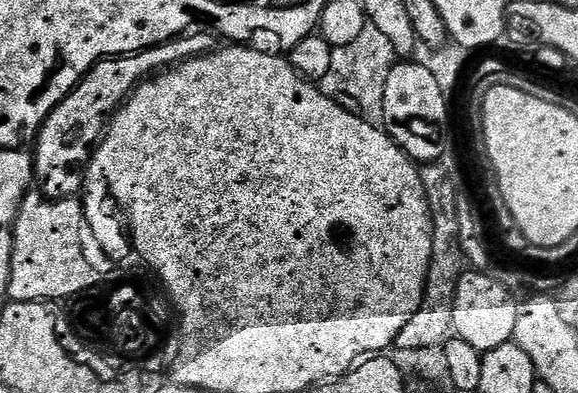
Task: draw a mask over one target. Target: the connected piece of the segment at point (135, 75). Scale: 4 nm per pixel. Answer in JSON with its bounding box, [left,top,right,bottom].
[32,33,216,199]

